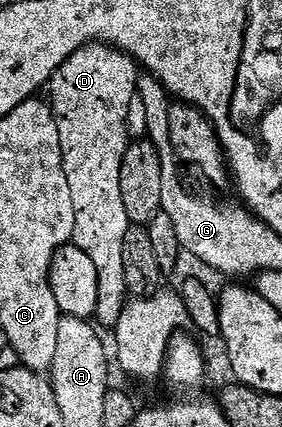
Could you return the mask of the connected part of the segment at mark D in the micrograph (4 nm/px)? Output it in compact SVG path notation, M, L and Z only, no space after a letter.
M95 43L76 51L56 71L48 86L48 104L54 112L56 131L60 131L60 151L64 163L64 175L68 175L68 188L72 191L72 207L76 207L76 227L73 244L92 259L99 280L99 305L97 320L114 330L120 323L120 315L128 301L124 283L124 235L130 229L128 211L124 211L124 199L120 196L120 167L124 163L128 138L128 107L138 92L139 66L126 53L113 45Z

